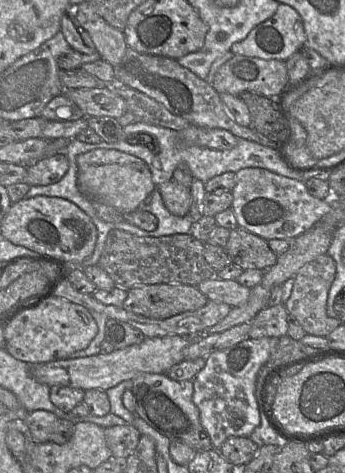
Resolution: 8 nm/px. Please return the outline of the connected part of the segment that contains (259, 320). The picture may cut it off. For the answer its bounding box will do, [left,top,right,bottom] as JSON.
[250,304,288,338]

